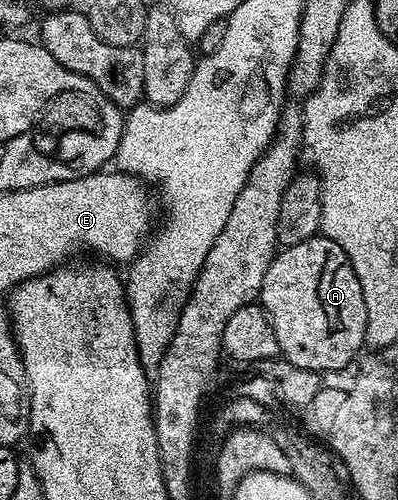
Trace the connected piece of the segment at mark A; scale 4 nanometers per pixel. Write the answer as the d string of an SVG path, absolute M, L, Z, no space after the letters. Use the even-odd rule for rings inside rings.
M318 234L298 244L282 247L273 257L267 278L263 278L259 303L275 330L278 353L303 370L318 374L337 372L349 363L352 365L358 359L357 351L366 347L367 302L363 302L359 278L355 278L347 254L343 254L343 250L326 236Z

